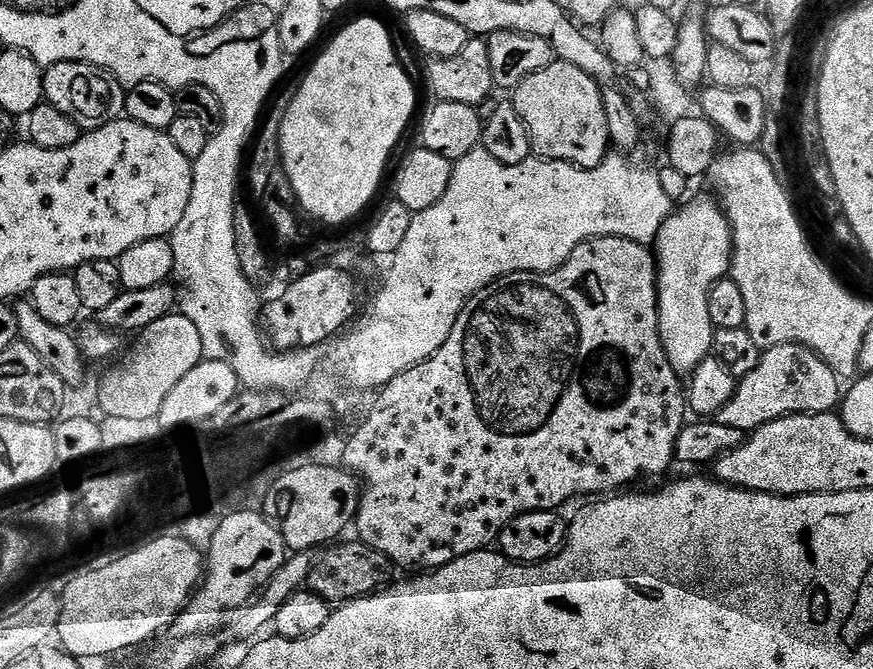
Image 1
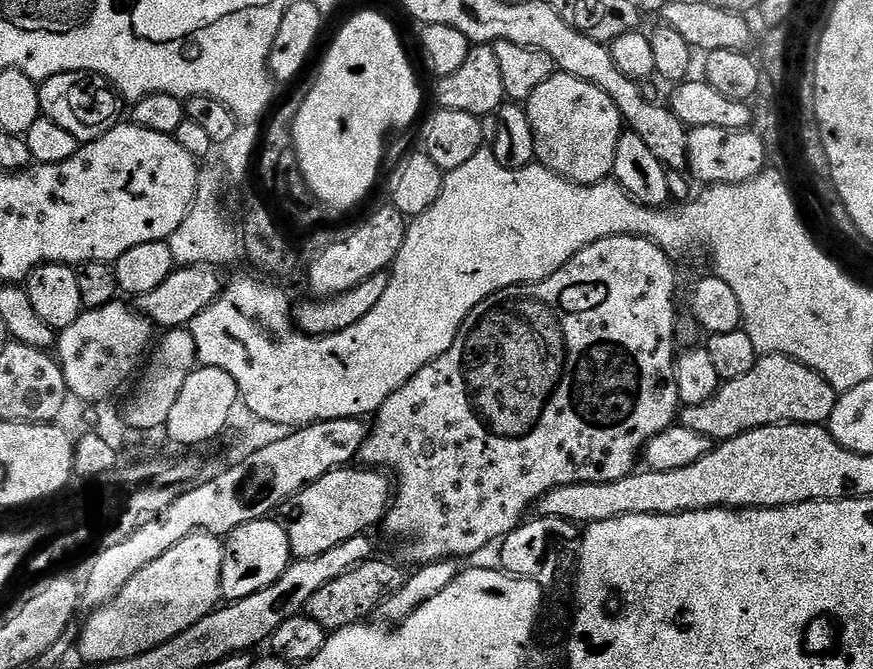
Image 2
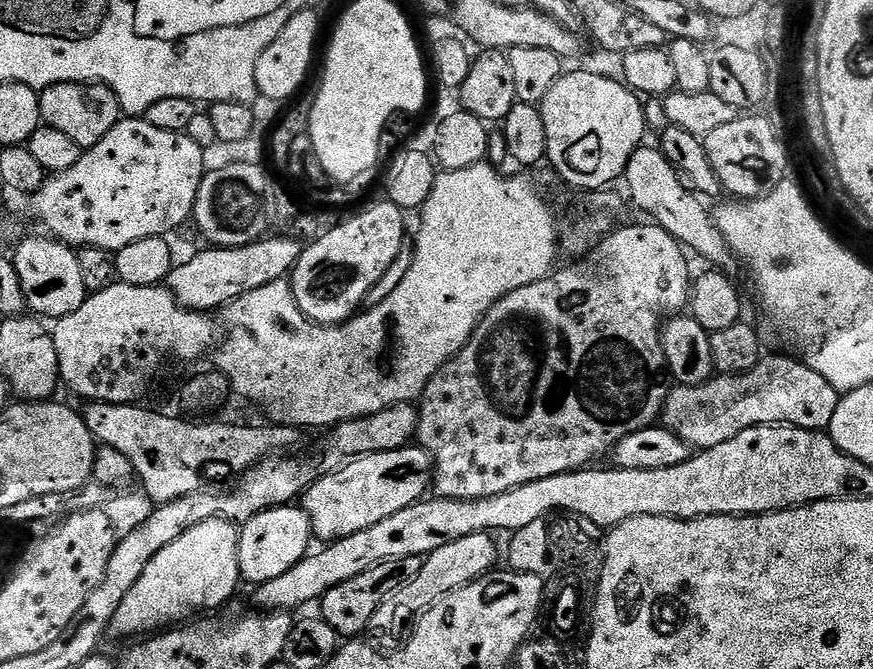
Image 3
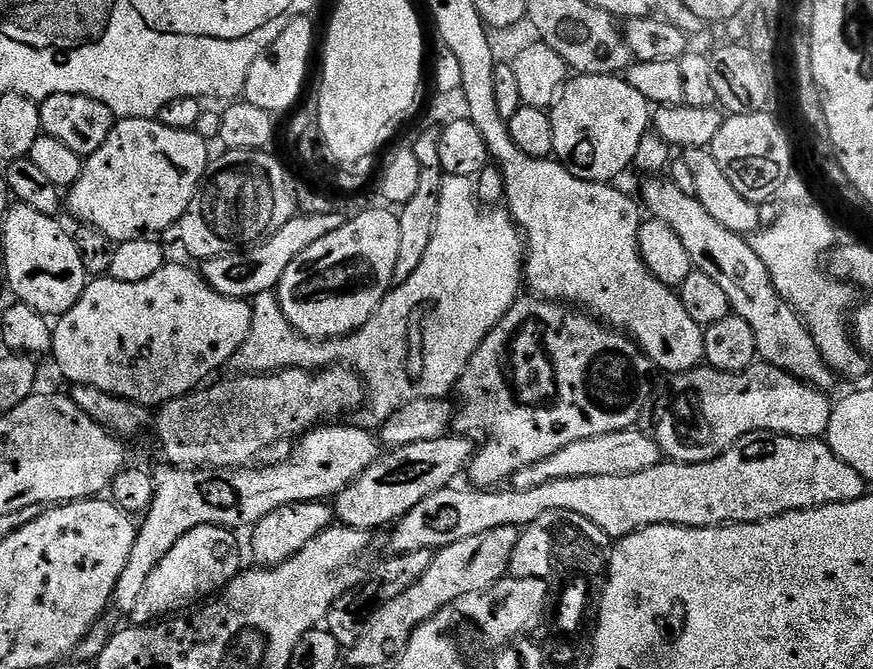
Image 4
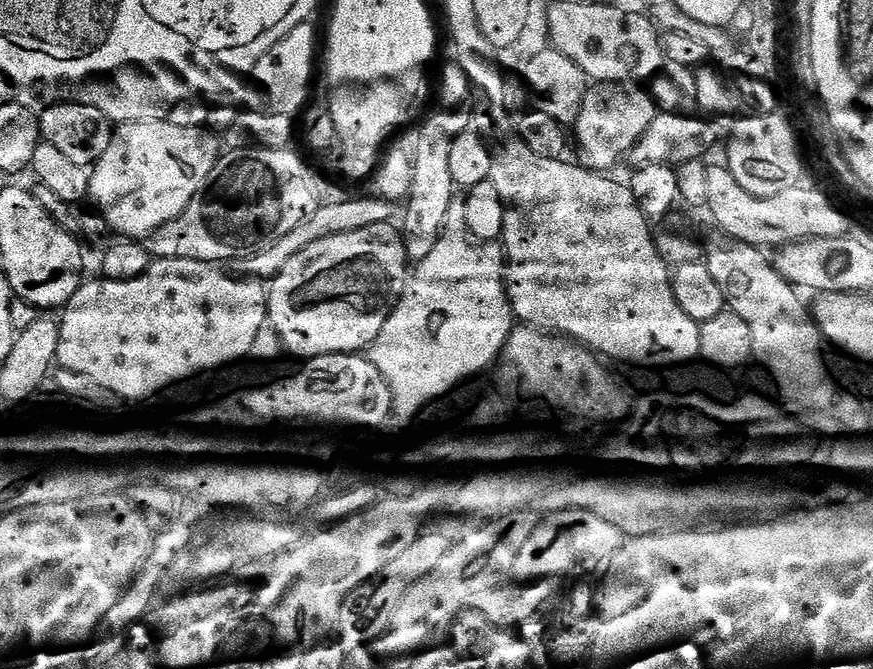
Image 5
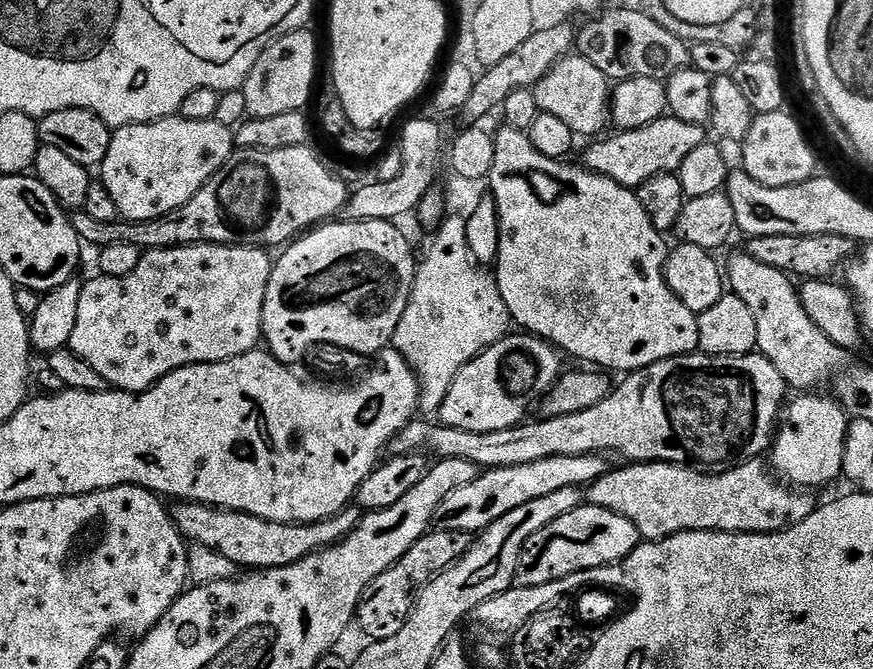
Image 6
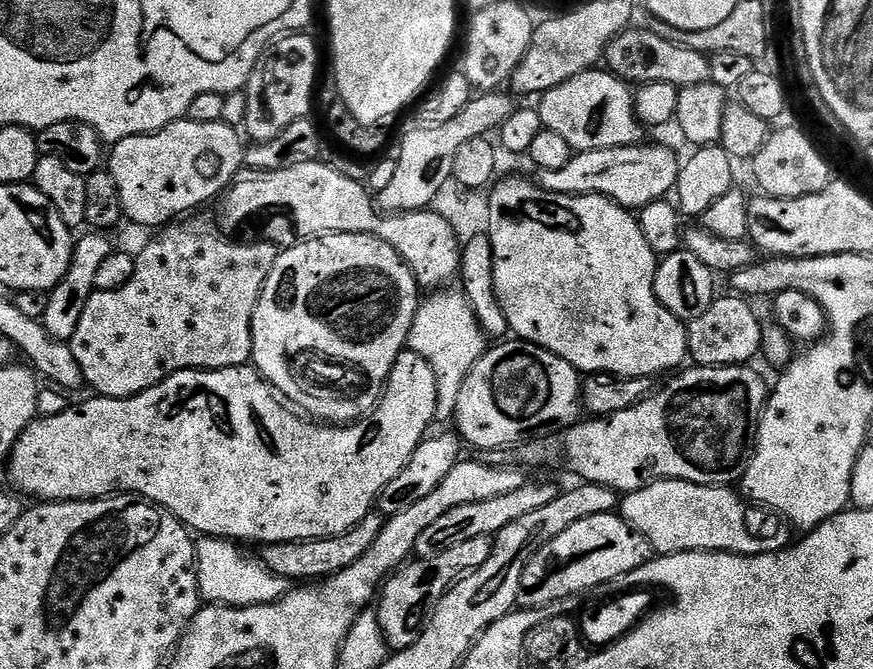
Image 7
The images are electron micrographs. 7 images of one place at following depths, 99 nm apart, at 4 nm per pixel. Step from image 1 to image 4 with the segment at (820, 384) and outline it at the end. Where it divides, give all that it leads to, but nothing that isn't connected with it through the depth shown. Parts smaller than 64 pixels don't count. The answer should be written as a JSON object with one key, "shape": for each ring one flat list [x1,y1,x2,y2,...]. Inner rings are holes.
{"shape":[[757,362,744,372,723,372,707,366,692,368,689,372,674,372,664,385,655,389,650,401,652,425,650,431,658,442,661,453,677,464,710,462,726,454,742,438,755,432,795,436,797,440,815,440,823,437,830,426,830,414,834,404,827,400,819,388,778,370,772,364]]}

